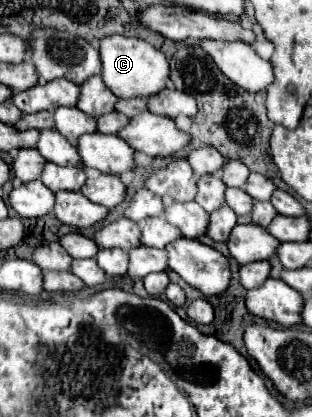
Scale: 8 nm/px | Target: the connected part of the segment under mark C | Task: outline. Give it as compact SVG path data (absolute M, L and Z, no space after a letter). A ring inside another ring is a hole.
M104 36L100 40L100 58L102 58L102 80L104 84L118 96L118 98L148 98L156 92L160 92L166 86L170 66L166 56L156 50L152 44L140 40L140 38L128 38L128 36Z

